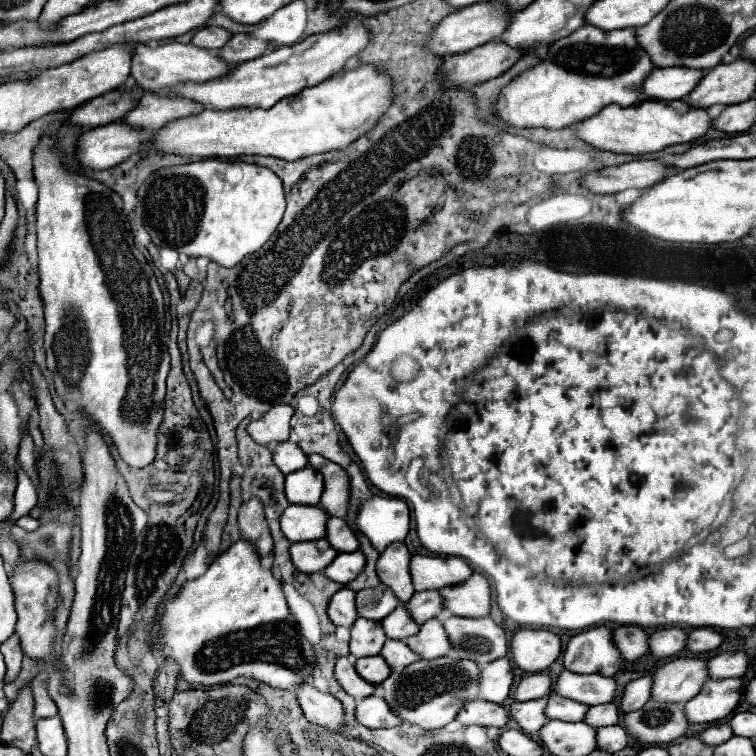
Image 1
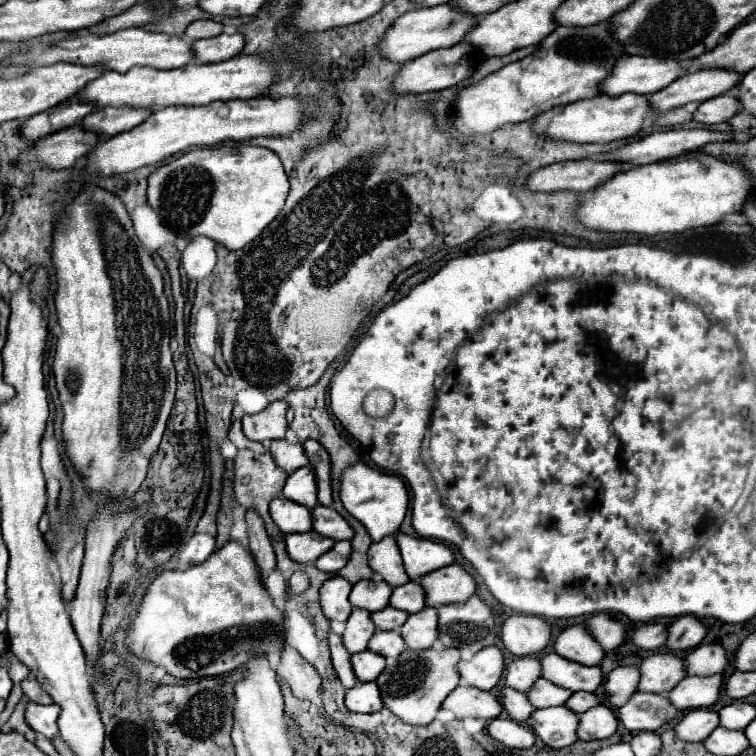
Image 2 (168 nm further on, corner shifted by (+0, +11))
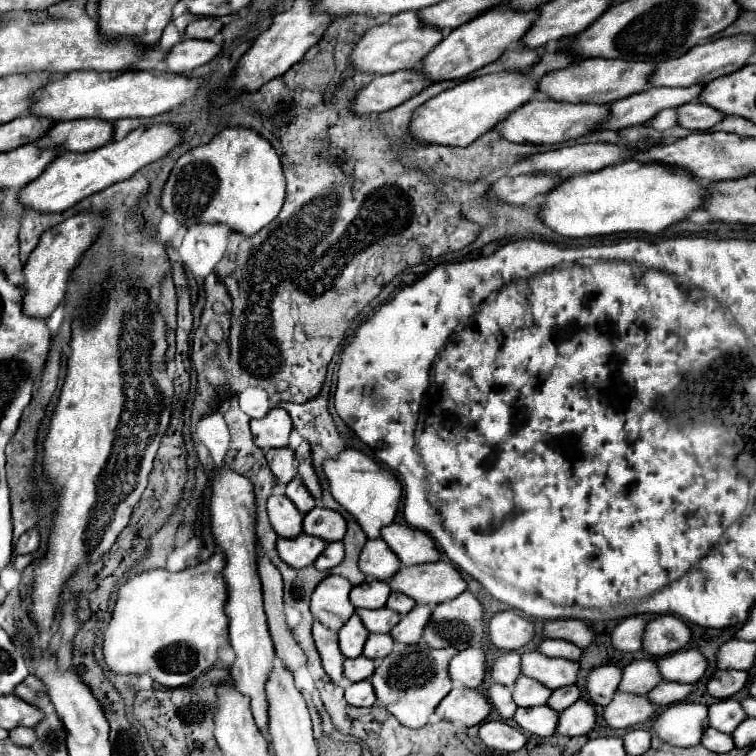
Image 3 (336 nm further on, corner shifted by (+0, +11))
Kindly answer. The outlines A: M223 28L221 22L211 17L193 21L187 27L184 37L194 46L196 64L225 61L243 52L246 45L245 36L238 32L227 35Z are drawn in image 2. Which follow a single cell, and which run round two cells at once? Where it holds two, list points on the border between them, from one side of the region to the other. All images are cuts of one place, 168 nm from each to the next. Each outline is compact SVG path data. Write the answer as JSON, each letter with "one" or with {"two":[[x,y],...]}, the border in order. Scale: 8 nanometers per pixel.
{"A":{"two":[[223,33],[221,32],[216,36],[197,39],[192,42]]}}

